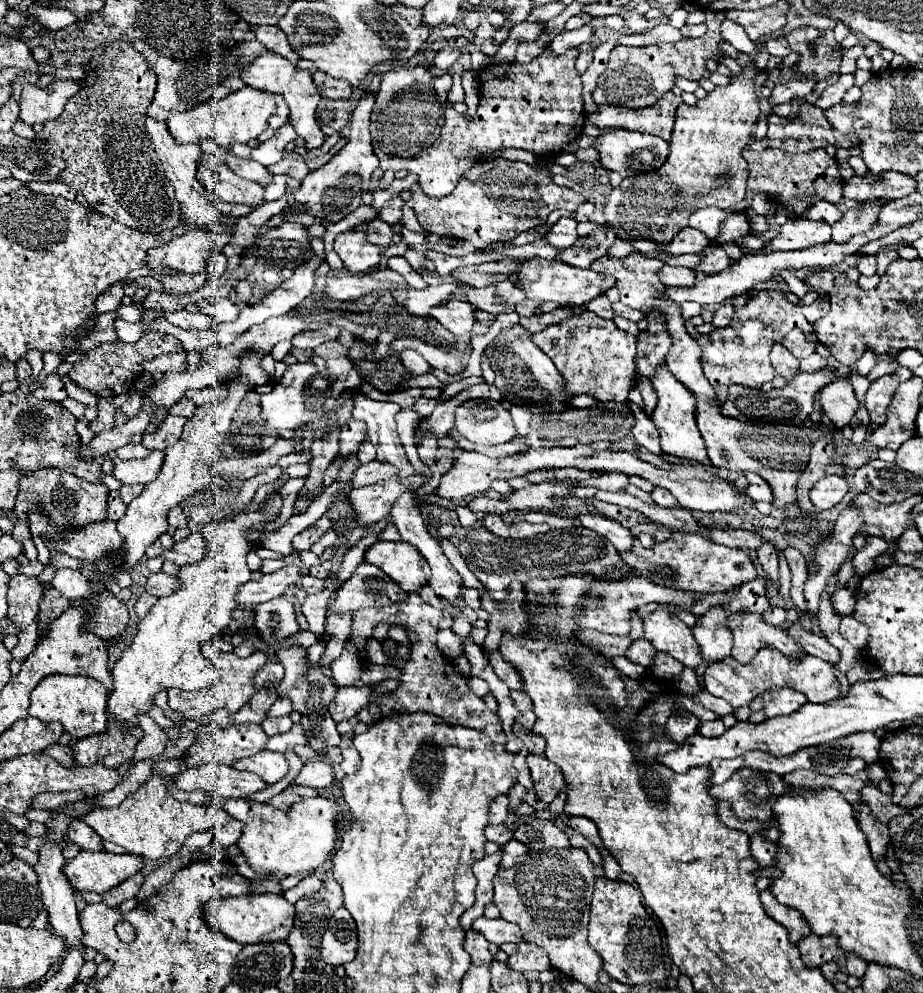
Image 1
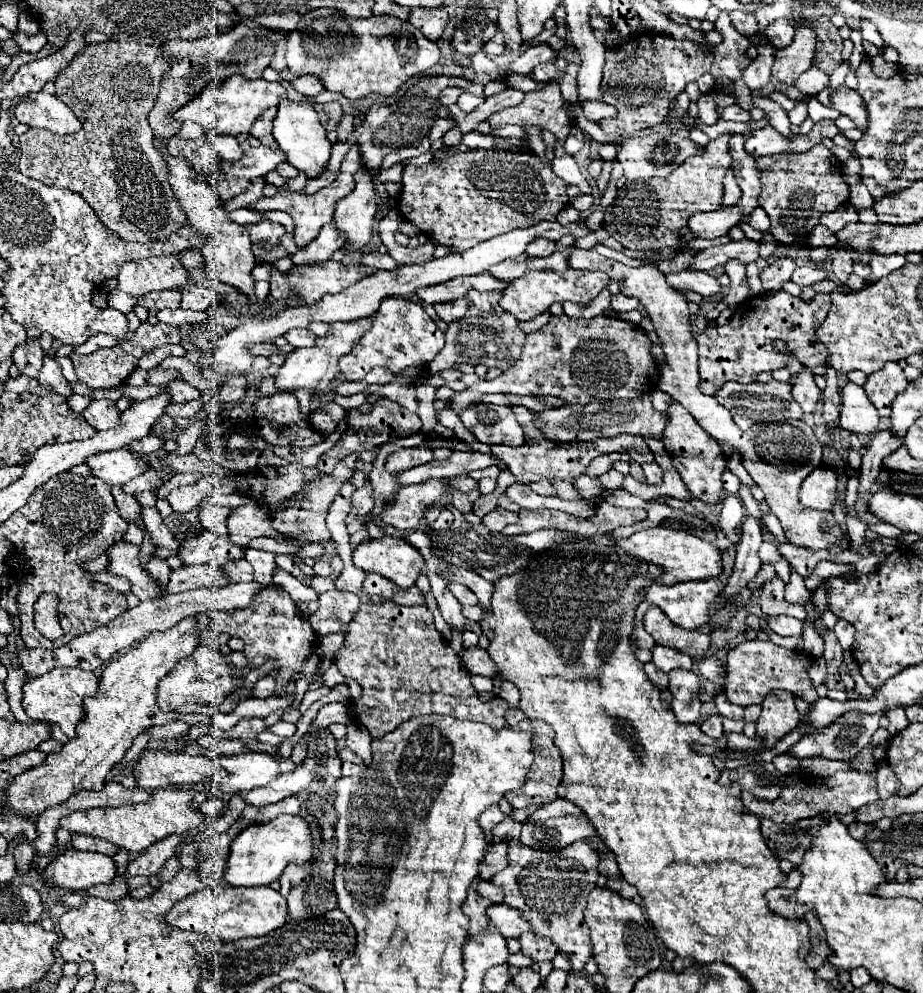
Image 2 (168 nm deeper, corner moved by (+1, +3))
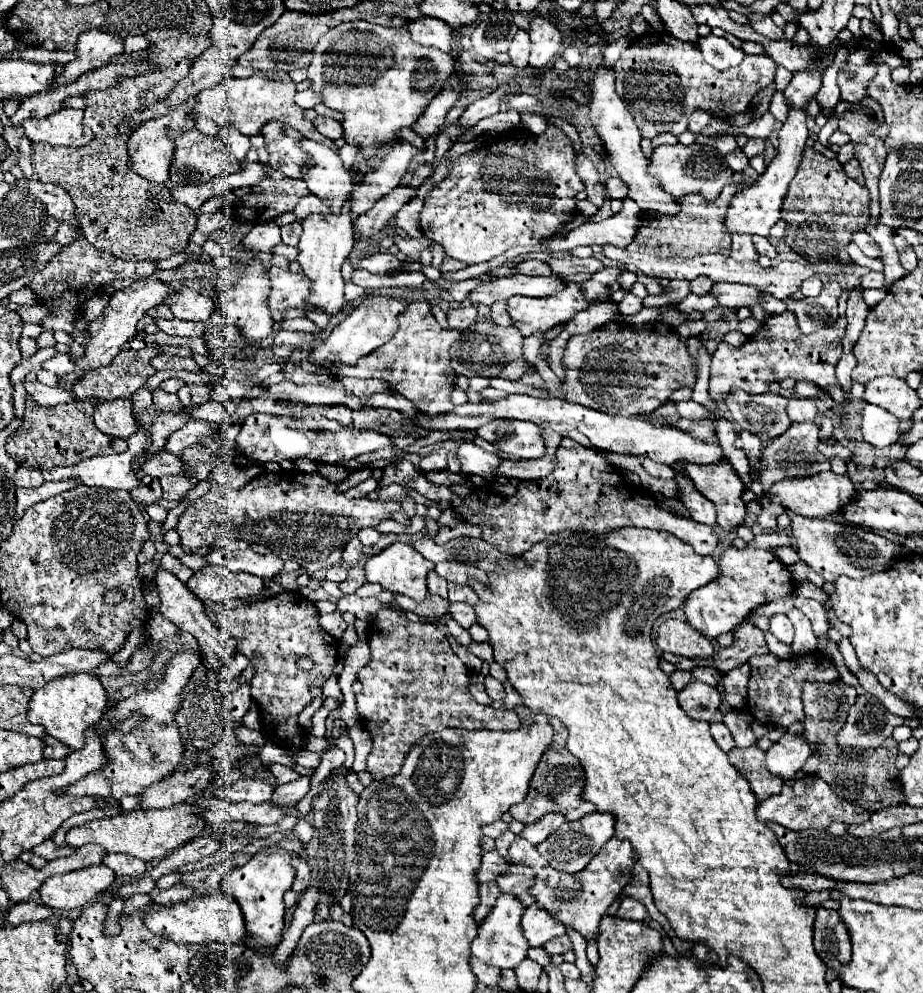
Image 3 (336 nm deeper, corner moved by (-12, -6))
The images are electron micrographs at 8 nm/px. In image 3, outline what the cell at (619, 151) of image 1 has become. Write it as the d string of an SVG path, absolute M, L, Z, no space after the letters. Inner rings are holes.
M679 143L657 147L651 157L651 175L657 177L663 183L663 189L675 199L689 195L689 193L699 193L703 199L715 201L725 185L747 181L743 175L737 175L735 171L729 169L725 157L719 151L707 145L697 145L697 143L689 147L683 147Z

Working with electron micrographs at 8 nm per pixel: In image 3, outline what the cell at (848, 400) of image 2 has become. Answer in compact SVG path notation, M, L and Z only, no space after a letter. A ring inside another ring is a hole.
M877 405L863 407L863 439L871 443L873 447L887 447L899 441L901 427L899 419L893 413L887 413L885 409L879 409Z

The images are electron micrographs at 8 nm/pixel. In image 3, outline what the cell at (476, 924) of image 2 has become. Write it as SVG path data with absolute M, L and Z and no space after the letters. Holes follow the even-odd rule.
M491 881L491 883L479 883L481 903L475 907L475 921L483 921L485 913L491 911L491 905L499 897L499 893L501 893L501 889L497 887L495 881Z

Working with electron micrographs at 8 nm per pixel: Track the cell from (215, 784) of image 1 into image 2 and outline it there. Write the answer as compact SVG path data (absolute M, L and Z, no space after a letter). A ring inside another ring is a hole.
M150 750L144 754L140 764L134 768L140 788L168 788L168 786L196 786L212 778L228 778L230 774L212 758L190 756L184 752Z

